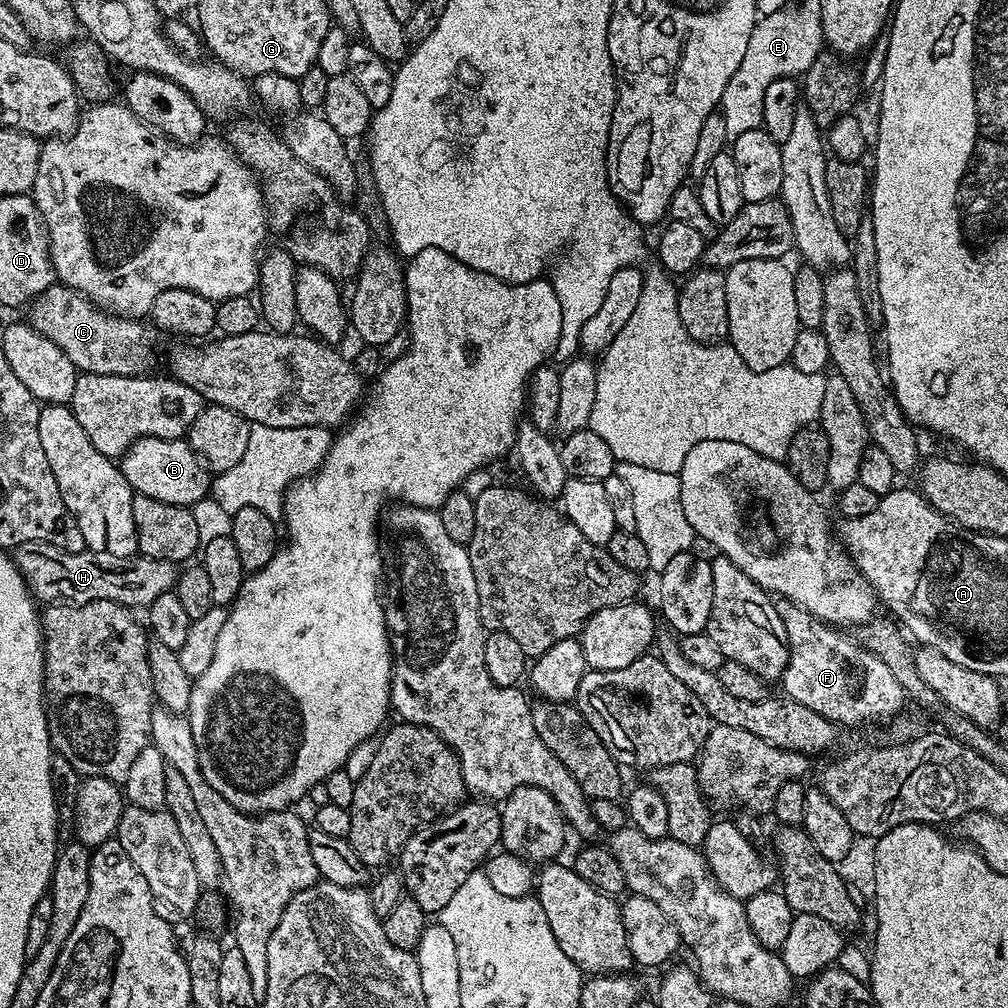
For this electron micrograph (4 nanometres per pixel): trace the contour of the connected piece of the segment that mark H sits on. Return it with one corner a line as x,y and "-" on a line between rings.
41,540
19,544
14,549
14,559
28,584
28,591
40,602
85,604
109,600
123,604
129,610
144,610
154,602
154,598
158,598
158,594
175,589
178,575
177,565
168,560
139,554
114,558
114,554
105,552
67,552

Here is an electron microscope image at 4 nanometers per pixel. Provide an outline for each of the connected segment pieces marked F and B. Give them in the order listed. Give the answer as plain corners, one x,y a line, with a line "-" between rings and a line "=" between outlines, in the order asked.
785,603
779,609
780,621
784,627
784,635
788,638
788,665
782,677
783,695
787,699
798,702
818,714
822,714
833,724
872,724
875,720
891,721
905,711
905,692
894,678
893,671
863,645
843,636
839,627
827,624
812,616
804,608
797,608
795,604
=
143,436
119,457
118,467
133,493
146,498
158,498
158,502
170,502
174,506
187,508
205,499
210,492
209,469
184,438
167,440

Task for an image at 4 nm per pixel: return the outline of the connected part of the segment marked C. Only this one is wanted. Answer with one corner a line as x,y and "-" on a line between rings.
51,284
32,300
27,312
26,320
31,328
50,338
50,342
70,358
77,373
139,376
151,369
148,367
152,364
152,336
140,325
143,323
139,319
106,312
65,284

